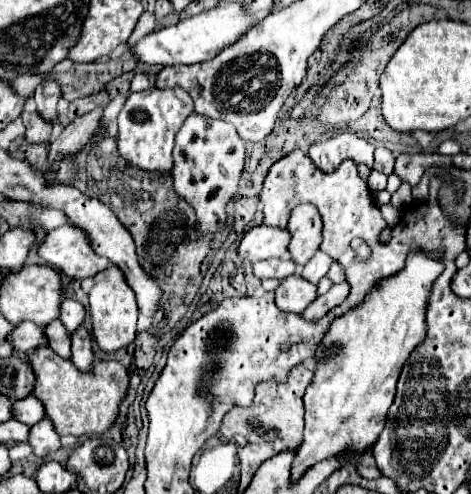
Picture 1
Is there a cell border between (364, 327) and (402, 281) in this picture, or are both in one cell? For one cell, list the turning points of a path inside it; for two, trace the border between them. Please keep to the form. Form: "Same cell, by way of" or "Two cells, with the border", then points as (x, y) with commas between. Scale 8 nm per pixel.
Same cell, by way of (390, 308)

